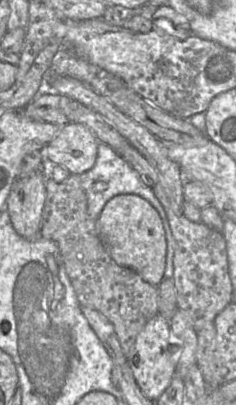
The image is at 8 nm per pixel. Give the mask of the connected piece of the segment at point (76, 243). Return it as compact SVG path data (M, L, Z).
M71 174L61 183L47 178L39 236L56 243L79 304L99 312L112 324L127 357L146 323L159 314L158 290L132 269L119 266L108 254L97 235L96 221L88 214L78 175Z

